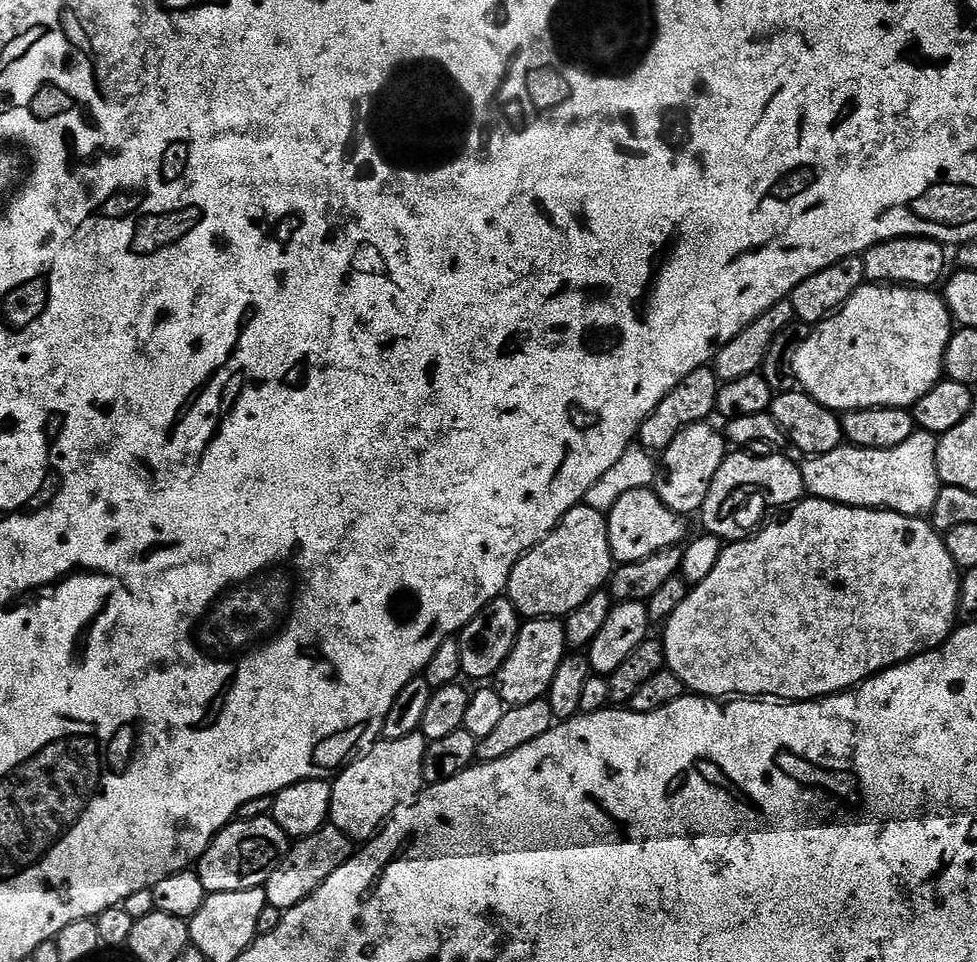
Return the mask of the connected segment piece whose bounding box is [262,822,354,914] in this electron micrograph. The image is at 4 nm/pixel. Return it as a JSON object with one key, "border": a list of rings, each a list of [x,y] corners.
{"border":[[[330,822],[314,834],[295,841],[269,872],[267,882],[262,885],[268,904],[282,914],[298,906],[298,902],[310,898],[310,894],[314,894],[314,890],[318,890],[318,886],[322,886],[322,882],[326,882],[326,878],[330,878],[330,874],[334,874],[334,870],[338,870],[338,866],[346,863],[353,854],[354,841]]]}

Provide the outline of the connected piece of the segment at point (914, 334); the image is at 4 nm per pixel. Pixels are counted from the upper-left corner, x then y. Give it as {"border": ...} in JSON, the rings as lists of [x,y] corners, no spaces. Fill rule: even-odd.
{"border":[[[865,282],[837,312],[832,313],[827,320],[815,325],[809,331],[806,342],[802,342],[802,346],[798,346],[798,354],[794,354],[792,373],[796,376],[797,385],[803,391],[816,399],[822,406],[832,409],[837,414],[853,412],[859,408],[911,409],[912,405],[918,402],[918,398],[922,398],[922,394],[930,394],[930,390],[934,390],[934,386],[939,384],[944,376],[944,355],[953,331],[954,321],[952,315],[946,306],[943,295],[939,291],[931,288],[905,288],[903,286],[885,286],[883,284]]]}

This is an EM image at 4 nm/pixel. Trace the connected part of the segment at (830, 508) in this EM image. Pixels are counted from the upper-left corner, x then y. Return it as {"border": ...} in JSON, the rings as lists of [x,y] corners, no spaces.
{"border":[[[815,498],[801,500],[788,514],[789,516],[785,520],[776,520],[773,524],[765,523],[759,531],[749,535],[746,540],[729,543],[721,551],[720,557],[718,558],[718,566],[714,566],[714,570],[710,570],[710,574],[706,574],[706,578],[701,584],[695,585],[689,591],[686,602],[682,602],[682,606],[678,606],[678,610],[674,610],[674,614],[663,625],[662,631],[664,631],[664,636],[662,635],[662,643],[664,645],[664,659],[666,661],[667,671],[678,674],[678,678],[684,683],[685,689],[689,693],[697,696],[707,696],[709,698],[775,698],[780,702],[822,700],[826,696],[835,696],[838,692],[855,689],[857,684],[863,684],[871,676],[876,676],[879,672],[884,672],[887,668],[893,668],[895,664],[904,664],[908,660],[913,660],[916,656],[921,656],[924,652],[930,652],[933,648],[940,647],[957,627],[958,617],[956,607],[958,606],[958,598],[960,597],[961,573],[957,569],[954,558],[950,558],[950,550],[946,550],[943,535],[937,532],[927,519],[919,516],[903,516],[897,512],[886,512],[883,508],[851,508],[845,504],[835,504],[829,500],[817,500]]]}

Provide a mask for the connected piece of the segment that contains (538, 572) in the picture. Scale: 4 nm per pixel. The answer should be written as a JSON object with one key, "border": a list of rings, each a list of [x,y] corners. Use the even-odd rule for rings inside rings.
{"border":[[[581,502],[561,518],[556,529],[545,540],[538,542],[513,566],[506,595],[521,617],[563,618],[569,616],[574,610],[578,610],[578,606],[582,606],[586,598],[601,591],[609,583],[613,567],[607,515]]]}

